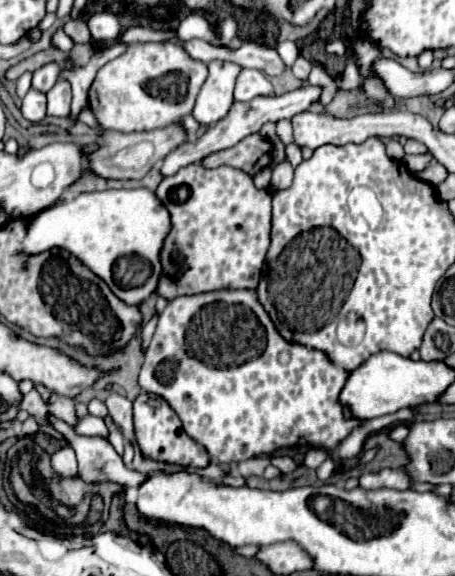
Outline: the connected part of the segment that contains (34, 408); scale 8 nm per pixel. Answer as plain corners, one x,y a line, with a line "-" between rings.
31,390
25,398
23,398
23,402
21,402
21,406
19,408
23,408
23,410
27,410
35,420
37,420
37,424
39,424
39,428
43,430
49,422
47,422
47,412
49,412
49,408
47,408
47,404
45,404
45,400
41,398
41,394
37,392
37,390

